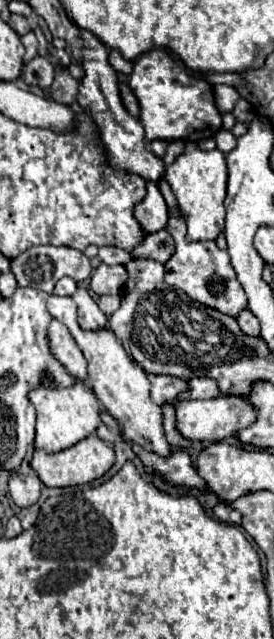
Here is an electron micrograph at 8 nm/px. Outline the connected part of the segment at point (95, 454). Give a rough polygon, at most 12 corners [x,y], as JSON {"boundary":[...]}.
{"boundary":[[95,434],[53,456],[33,452],[45,486],[89,484],[115,464]]}

